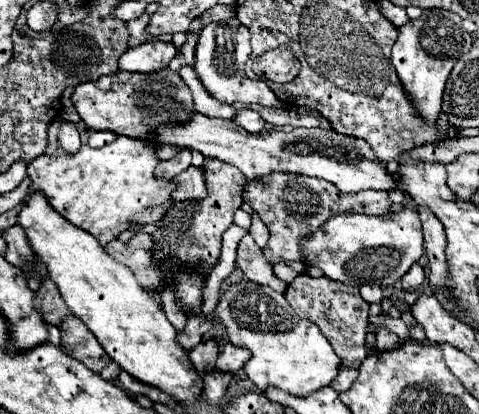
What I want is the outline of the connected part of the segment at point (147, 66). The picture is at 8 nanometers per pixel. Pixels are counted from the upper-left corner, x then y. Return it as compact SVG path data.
M145 42L141 46L129 48L121 56L119 70L155 72L155 70L165 68L175 54L177 54L177 48L171 42Z

